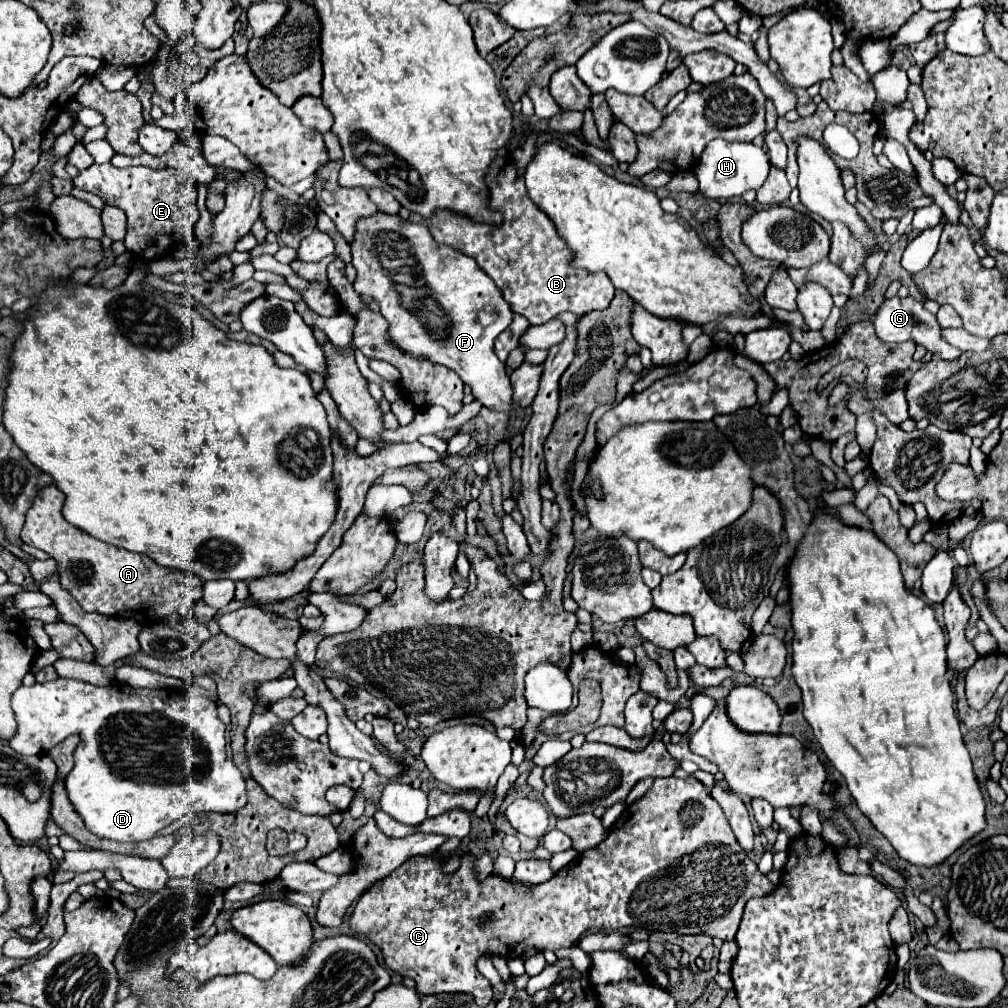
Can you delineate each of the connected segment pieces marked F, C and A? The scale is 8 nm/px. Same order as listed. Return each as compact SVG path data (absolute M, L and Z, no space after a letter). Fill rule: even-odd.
M375 212L373 216L357 220L351 254L353 266L357 270L355 290L377 300L383 318L389 322L391 340L397 342L401 350L455 370L463 384L471 386L473 396L483 406L499 412L511 410L513 388L505 372L505 364L497 360L493 352L493 342L511 324L513 312L503 300L499 288L471 256L465 256L449 246L439 246L425 228L425 224L413 224L409 220L403 220L399 214L387 212ZM489 314L493 314L493 320L485 322L485 316Z
M693 776L655 778L653 786L635 802L635 806L639 812L627 810L623 814L625 822L621 818L599 848L585 850L561 872L553 874L551 880L537 884L537 888L525 888L495 874L479 880L475 876L477 856L471 852L461 856L459 868L451 874L443 872L447 856L441 856L439 850L427 856L413 856L413 860L407 860L399 870L375 882L359 896L355 910L349 916L349 926L353 932L369 938L381 948L387 968L403 978L413 978L417 992L465 992L473 994L475 1002L481 1006L493 1000L489 980L477 970L477 962L483 956L515 958L521 956L525 948L569 948L591 928L613 932L617 928L635 926L643 930L709 934L721 940L735 940L747 900L753 896L767 896L775 886L737 844L721 806Z
M49 484L49 488L45 486L27 510L21 540L47 552L59 562L61 586L81 604L85 612L133 618L139 624L147 626L167 620L169 614L177 610L181 594L183 598L187 598L187 602L193 602L201 596L203 582L199 576L159 566L145 554L135 554L119 546L101 542L79 530L77 526L69 524L61 514L63 500L65 494L61 494L55 484Z

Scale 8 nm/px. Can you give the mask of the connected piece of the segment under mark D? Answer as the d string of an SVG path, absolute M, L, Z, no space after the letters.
M57 678L49 684L35 684L31 688L21 686L13 698L11 698L11 706L17 718L17 734L9 740L9 746L17 752L17 754L29 754L35 750L41 750L41 740L51 740L51 738L67 738L71 734L79 734L81 736L81 744L75 748L73 752L73 760L75 766L69 772L69 776L65 778L65 788L69 794L69 800L75 808L75 812L83 818L85 826L89 828L89 832L93 832L99 838L107 838L107 840L115 840L115 842L141 842L141 840L149 840L153 838L159 830L163 830L165 826L169 826L171 822L179 820L185 814L193 814L193 812L235 812L237 808L245 806L247 796L245 796L245 780L241 776L241 772L235 768L233 762L227 760L227 752L225 752L225 724L217 718L217 706L213 706L211 700L207 700L205 696L191 696L185 698L183 694L177 694L173 690L141 690L141 688L131 688L131 686L123 686L123 684L111 684L111 686L93 686L81 680L69 680L69 678Z

